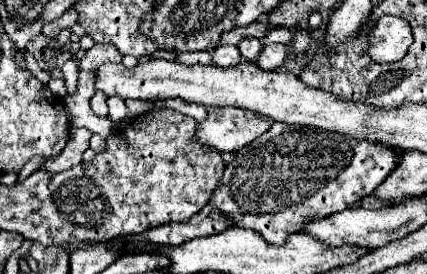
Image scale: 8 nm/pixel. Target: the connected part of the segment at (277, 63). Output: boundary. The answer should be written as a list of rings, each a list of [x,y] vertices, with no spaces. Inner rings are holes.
[[[268,45],[260,51],[260,57],[256,61],[256,65],[260,69],[280,69],[284,59],[286,59],[286,53],[288,53],[288,47],[286,45]]]

